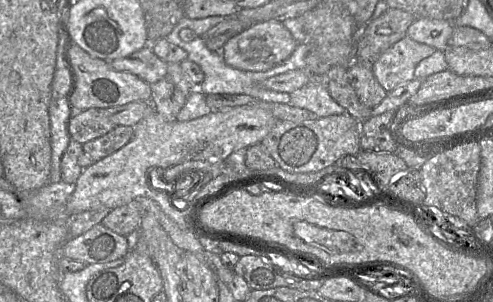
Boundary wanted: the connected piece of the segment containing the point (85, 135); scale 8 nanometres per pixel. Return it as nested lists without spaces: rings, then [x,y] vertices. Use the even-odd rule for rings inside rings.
[[[108,108],[73,111],[68,123],[70,138],[83,145],[111,131],[115,126],[107,112]]]

